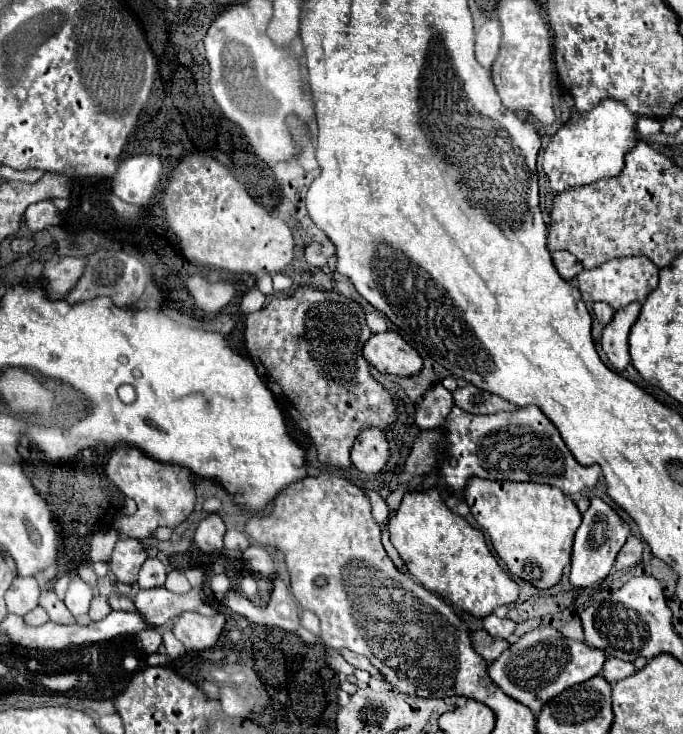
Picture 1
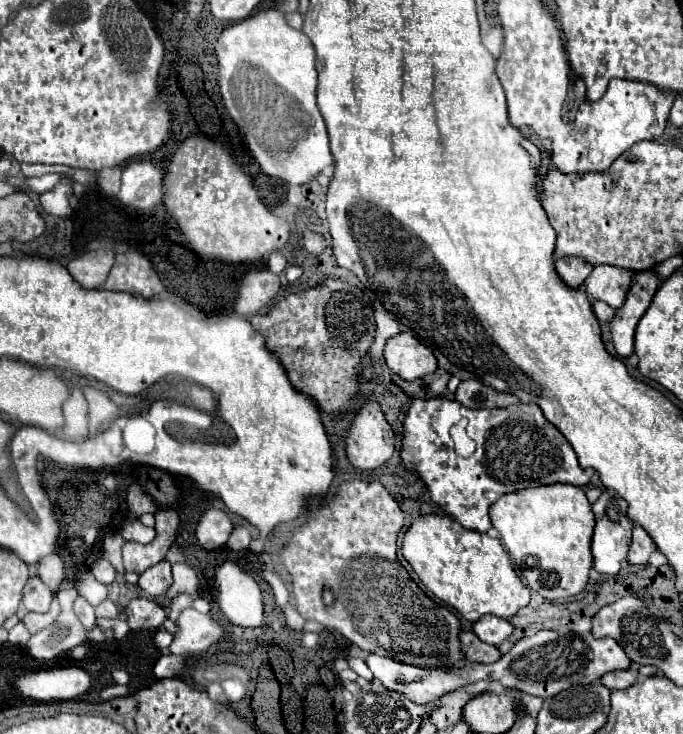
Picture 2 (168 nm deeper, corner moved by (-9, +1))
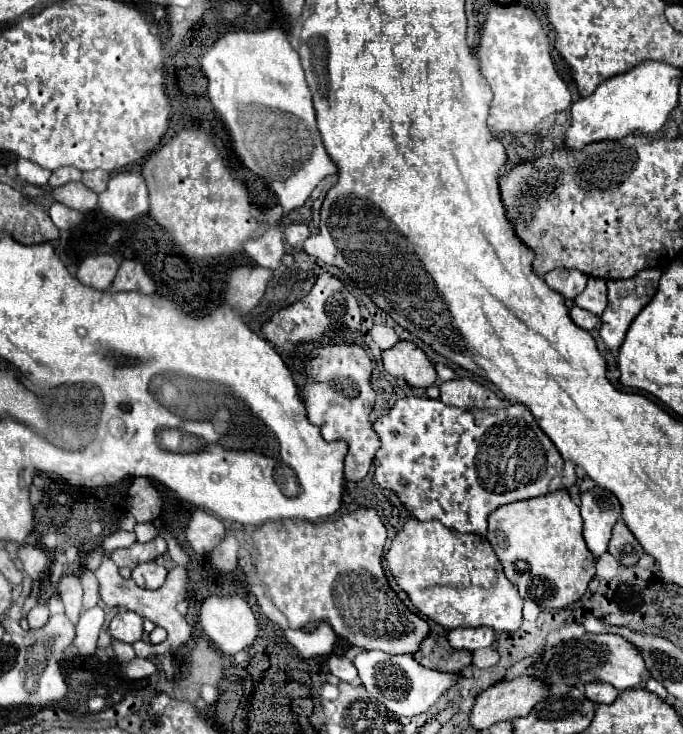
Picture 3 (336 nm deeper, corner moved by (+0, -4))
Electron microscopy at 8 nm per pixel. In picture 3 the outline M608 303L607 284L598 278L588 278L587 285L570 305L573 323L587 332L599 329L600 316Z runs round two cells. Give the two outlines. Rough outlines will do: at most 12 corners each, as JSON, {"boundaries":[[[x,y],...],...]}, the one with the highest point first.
{"boundaries":[[[588,278],[573,303],[600,317],[608,303],[606,282]],[[574,303],[569,315],[587,332],[599,329],[600,317]]]}

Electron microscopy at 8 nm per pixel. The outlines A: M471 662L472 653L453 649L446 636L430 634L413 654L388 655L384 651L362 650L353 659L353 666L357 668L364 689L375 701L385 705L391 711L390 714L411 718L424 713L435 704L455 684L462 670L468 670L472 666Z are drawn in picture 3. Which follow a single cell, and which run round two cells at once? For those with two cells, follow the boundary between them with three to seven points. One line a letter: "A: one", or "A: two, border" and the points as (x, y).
A: two, border (412, 654), (420, 664), (427, 668), (460, 674)

